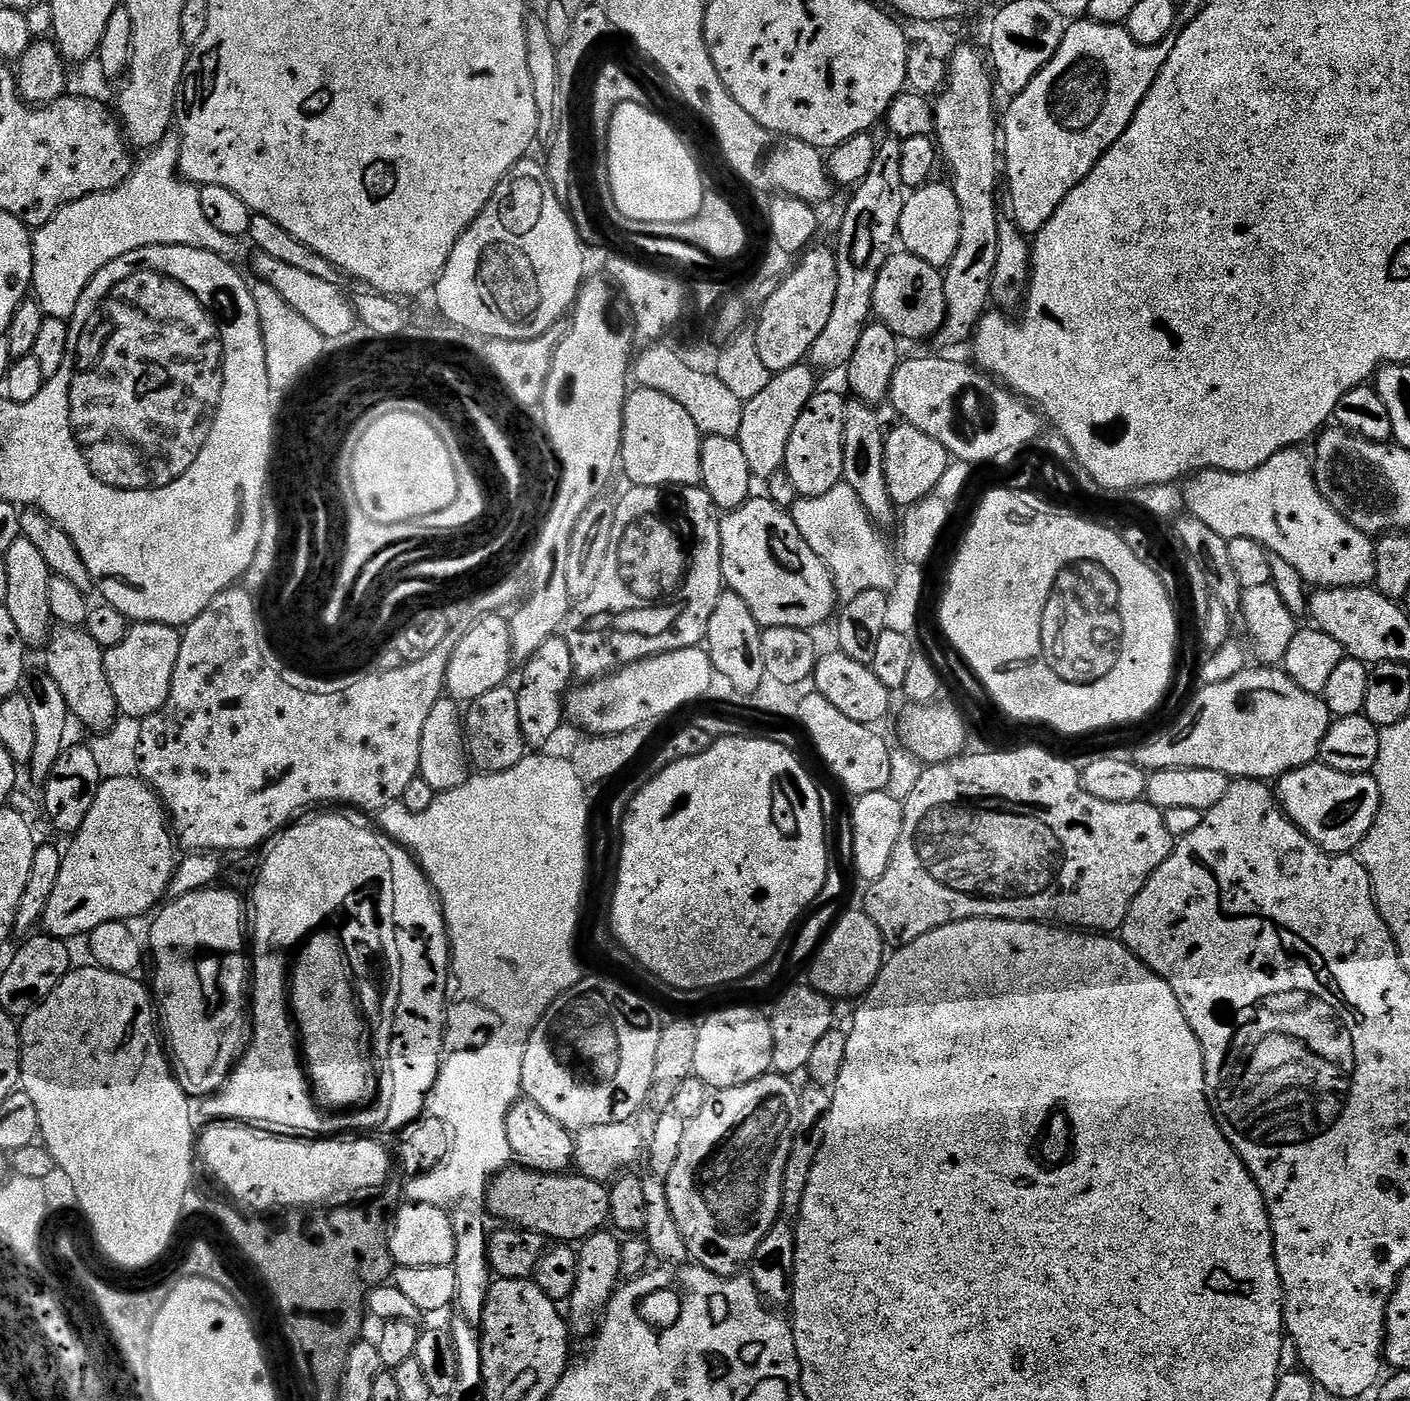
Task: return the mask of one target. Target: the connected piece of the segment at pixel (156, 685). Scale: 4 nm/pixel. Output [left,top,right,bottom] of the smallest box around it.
[104,623,181,720]

